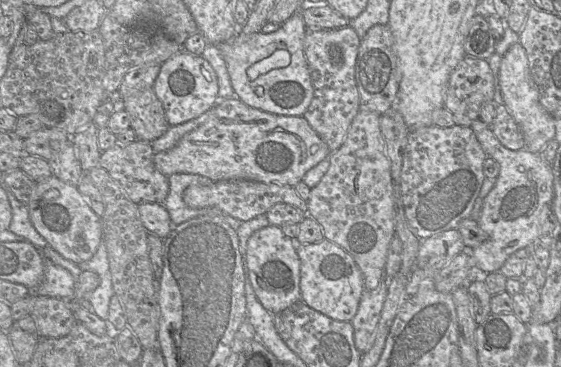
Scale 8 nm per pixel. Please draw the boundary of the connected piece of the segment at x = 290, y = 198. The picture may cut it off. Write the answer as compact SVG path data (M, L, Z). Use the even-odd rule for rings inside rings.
M251 180L217 181L210 185L191 185L183 192L183 201L190 208L215 207L241 222L266 214L278 203L294 206L307 215L307 202L299 197L294 187L277 183L262 183Z

